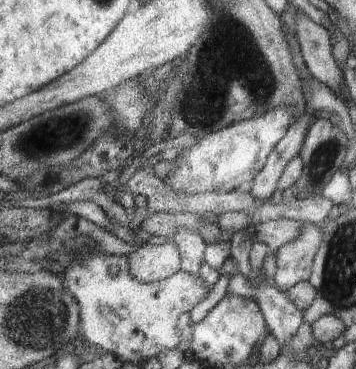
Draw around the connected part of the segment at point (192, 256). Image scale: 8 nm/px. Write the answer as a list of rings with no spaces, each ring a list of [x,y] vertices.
[[[182,228],[173,235],[172,240],[179,247],[181,269],[189,274],[199,276],[199,267],[200,263],[203,262],[205,250],[205,240],[202,238],[201,233]]]

